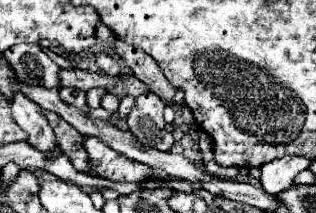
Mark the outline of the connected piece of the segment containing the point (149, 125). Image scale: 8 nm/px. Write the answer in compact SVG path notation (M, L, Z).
M153 93L139 95L127 117L127 125L139 143L159 151L169 151L175 139L169 133L165 133L163 109L165 105L157 95Z

